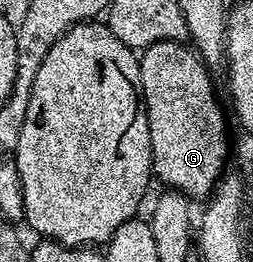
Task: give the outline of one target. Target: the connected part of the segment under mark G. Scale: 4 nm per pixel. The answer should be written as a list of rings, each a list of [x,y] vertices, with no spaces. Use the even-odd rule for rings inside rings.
[[[158,42],[147,47],[138,55],[139,71],[141,72],[141,88],[143,89],[143,102],[147,106],[147,119],[149,120],[149,140],[151,141],[151,168],[156,179],[159,178],[164,183],[164,187],[178,190],[180,194],[188,199],[206,199],[214,191],[224,177],[225,169],[223,165],[227,162],[227,118],[223,115],[223,106],[219,103],[219,98],[215,95],[215,86],[211,83],[212,71],[208,69],[202,58],[195,53],[190,45],[181,42]]]

